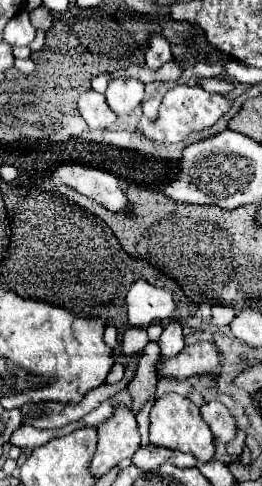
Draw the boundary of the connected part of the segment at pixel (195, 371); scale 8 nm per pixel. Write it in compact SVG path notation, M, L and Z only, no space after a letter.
M195 342L185 346L177 356L171 358L159 358L155 364L155 372L159 378L175 378L175 380L187 380L193 376L205 376L213 374L221 364L221 356L215 350L215 344L211 342Z

